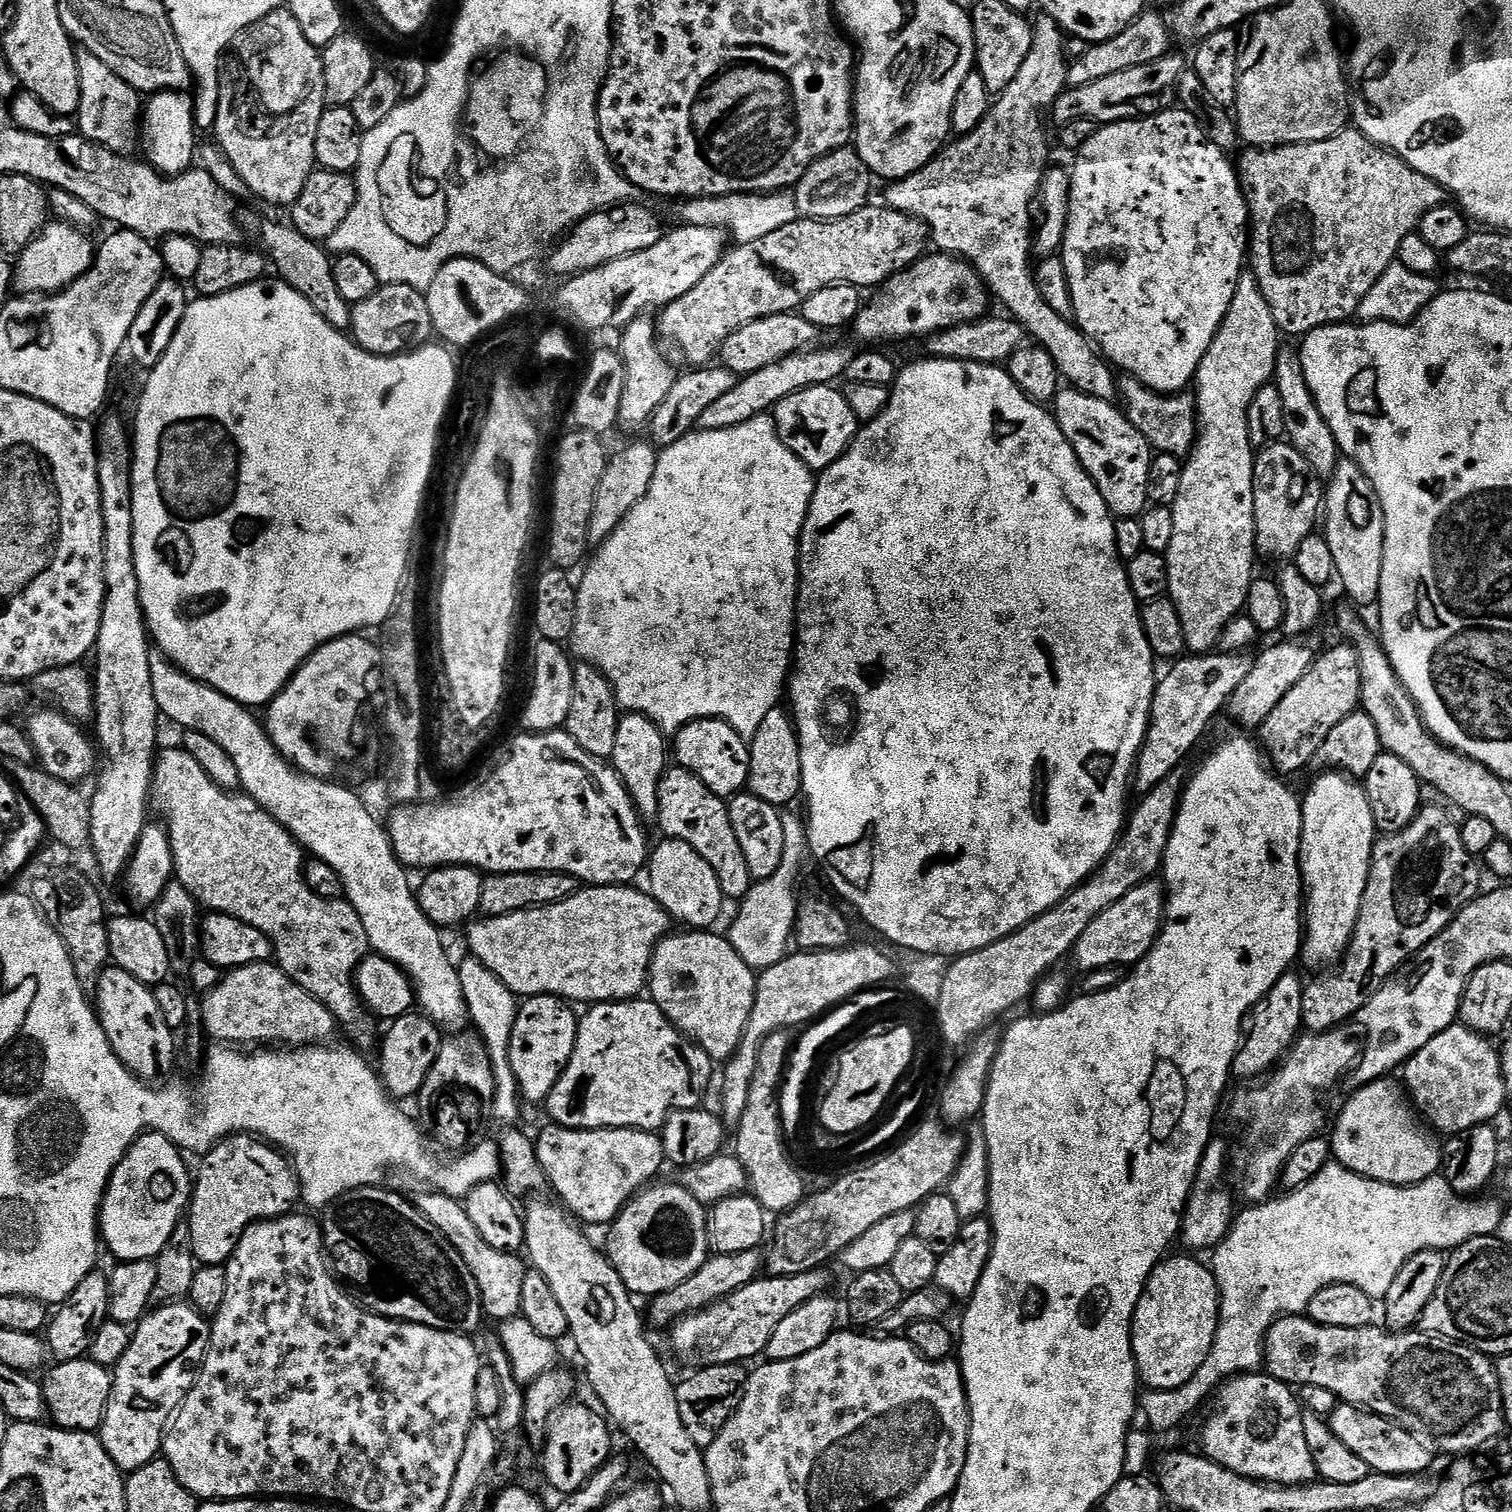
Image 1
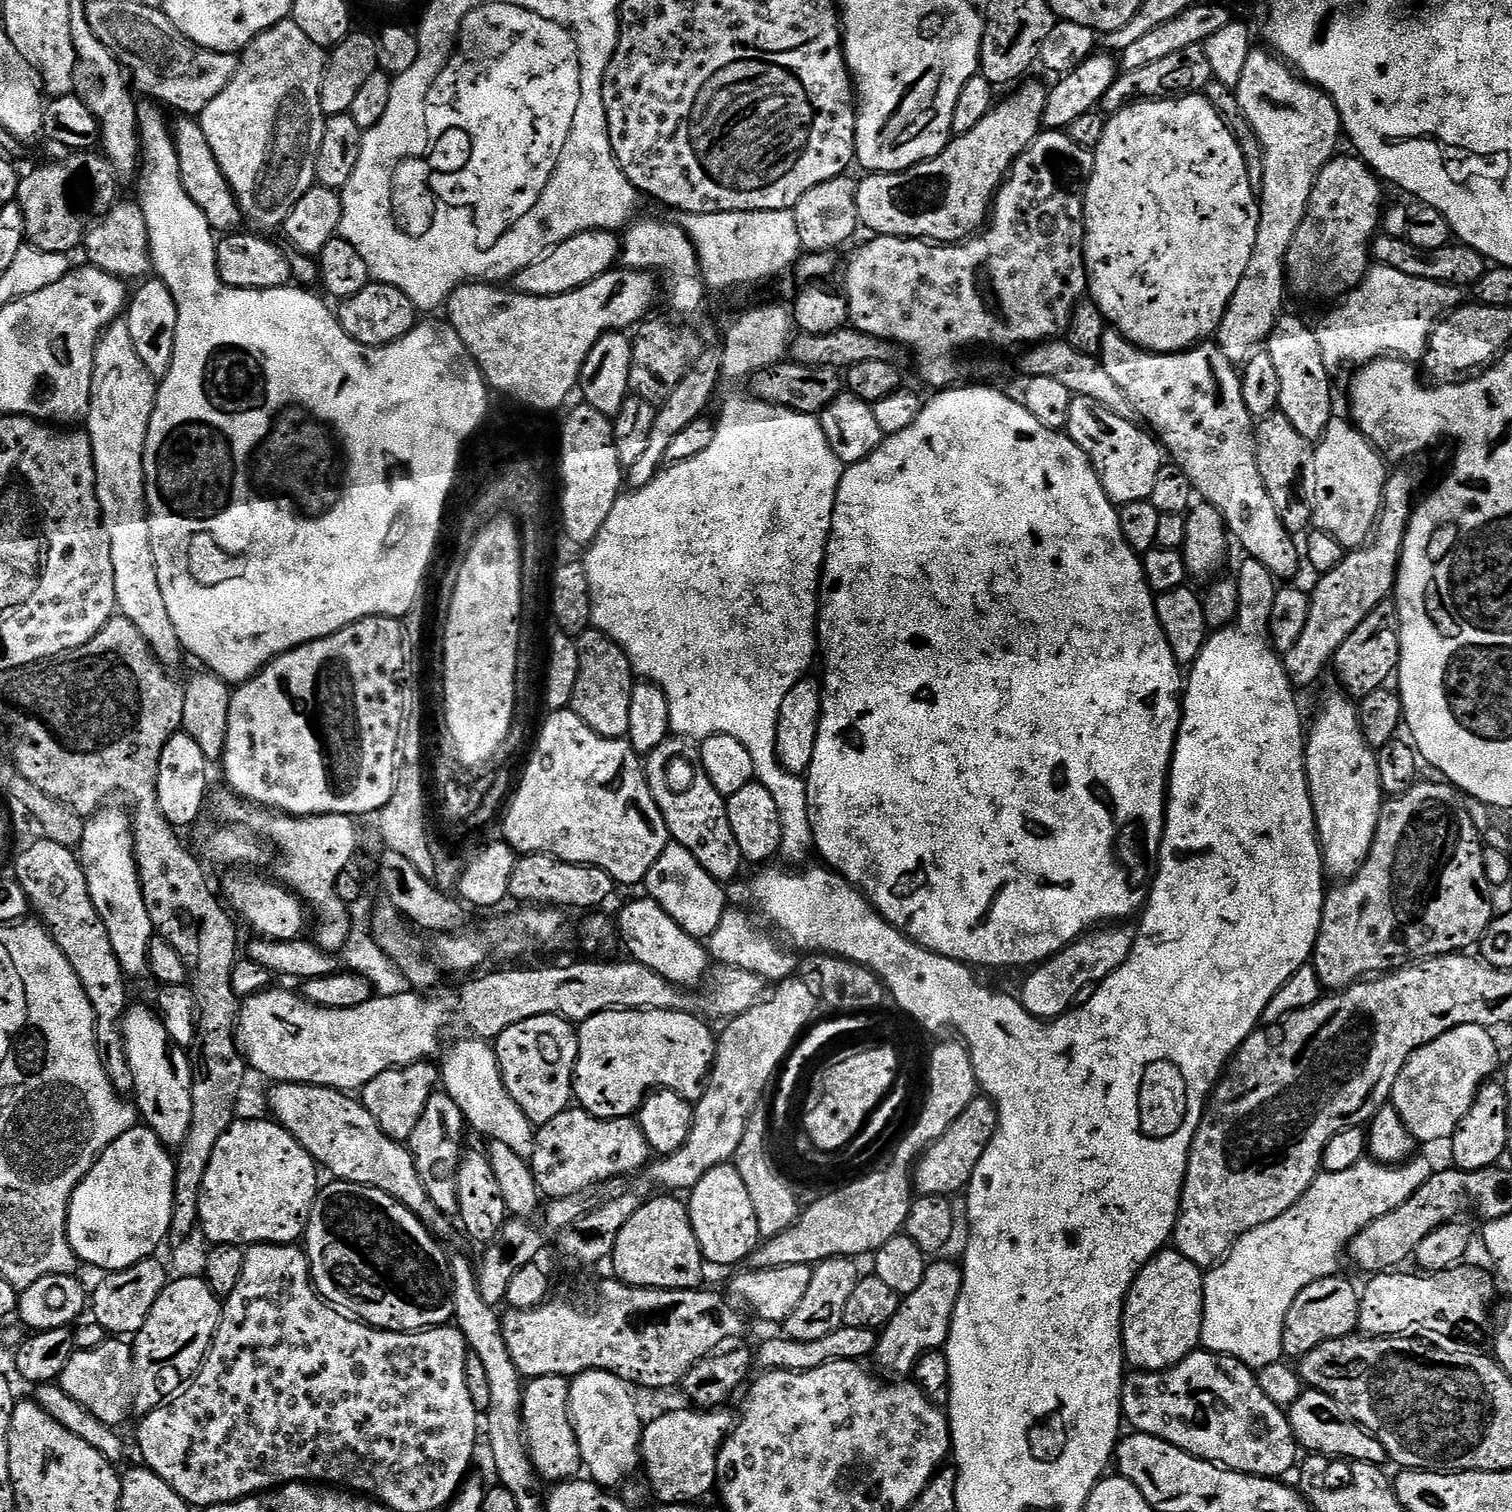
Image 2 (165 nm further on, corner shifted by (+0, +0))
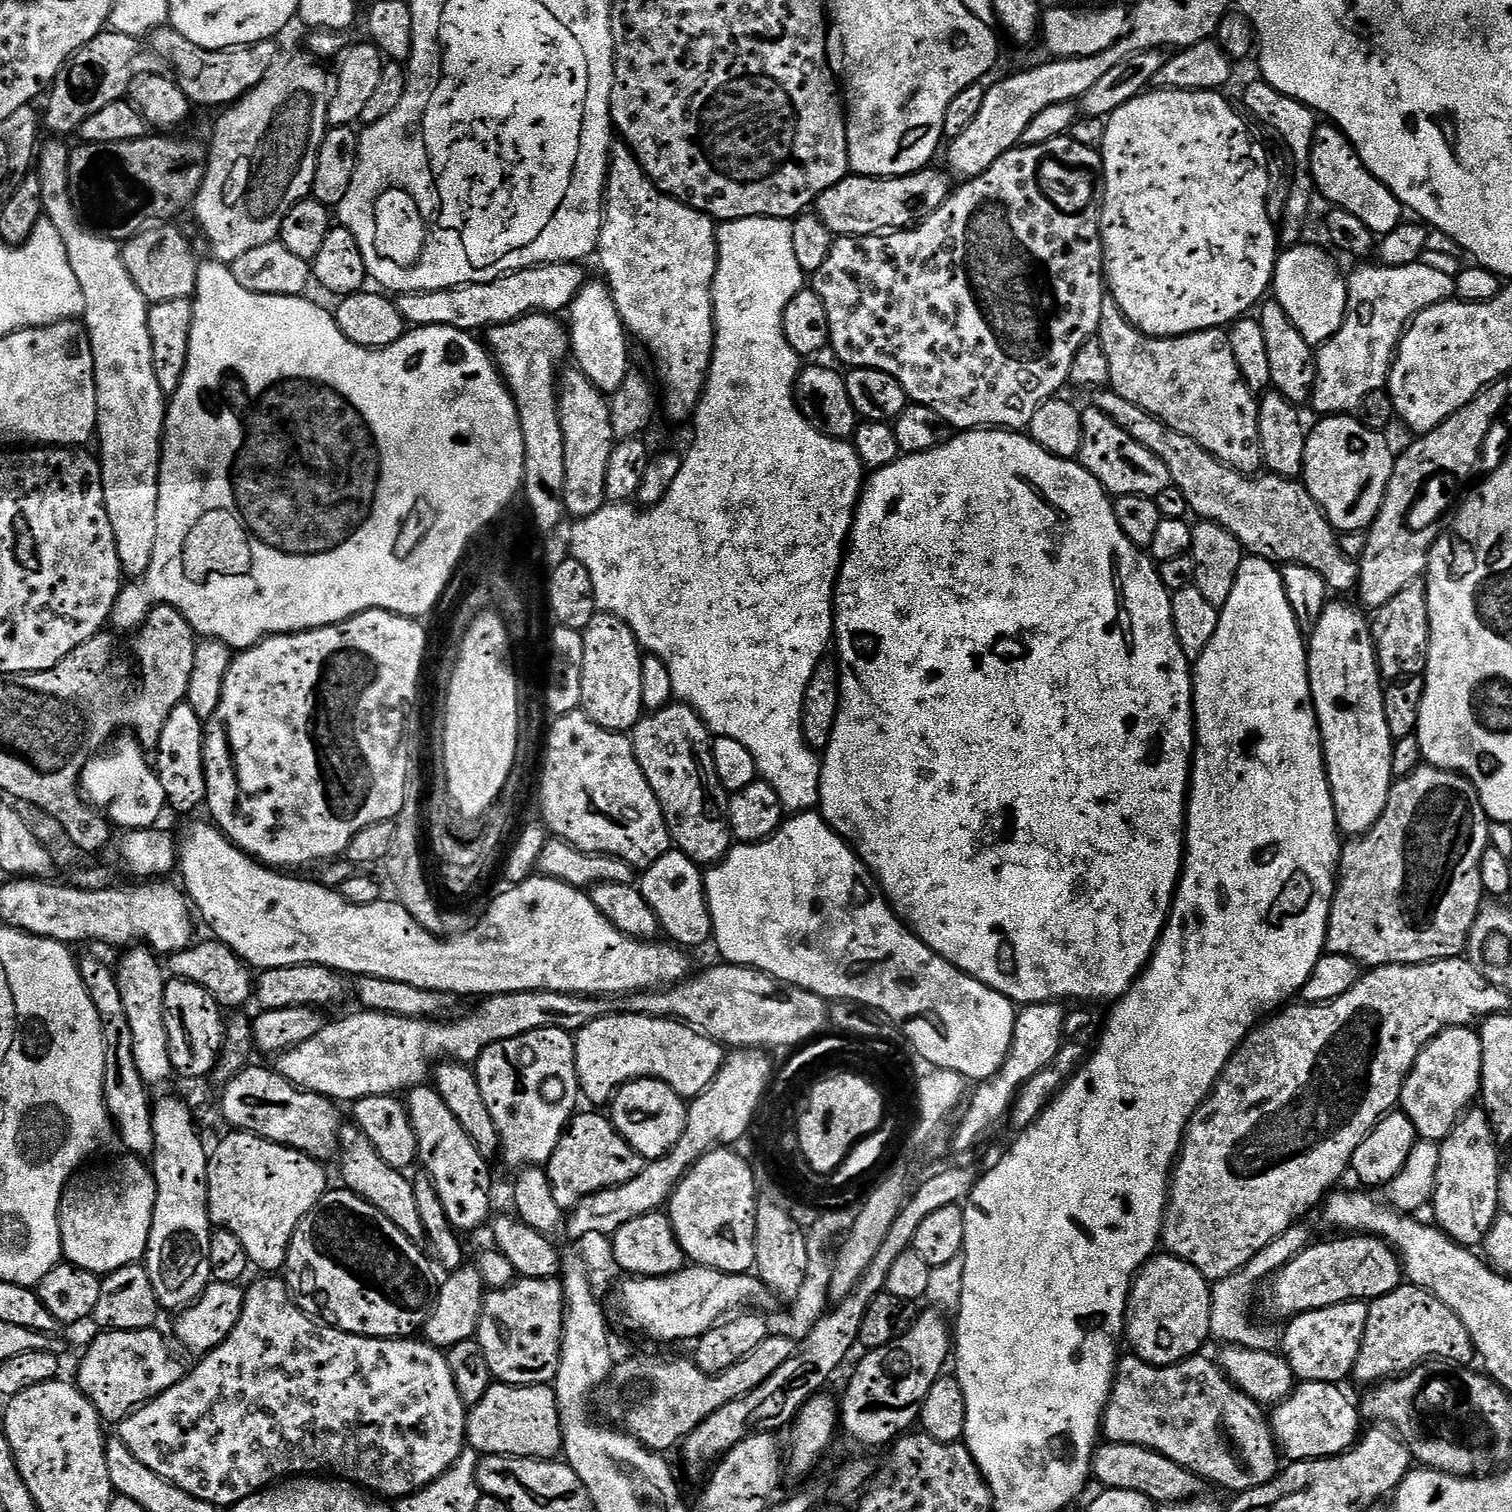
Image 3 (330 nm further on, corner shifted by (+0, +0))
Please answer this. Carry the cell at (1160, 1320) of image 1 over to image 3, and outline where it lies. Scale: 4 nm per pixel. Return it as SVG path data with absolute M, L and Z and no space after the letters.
M1156 1254L1151 1257L1136 1273L1132 1287L1128 1290L1128 1307L1124 1314L1123 1335L1128 1336L1128 1344L1133 1353L1145 1360L1148 1364L1179 1364L1189 1356L1197 1355L1204 1344L1204 1339L1209 1339L1208 1319L1212 1313L1211 1289L1209 1281L1204 1275L1185 1260L1176 1256Z

